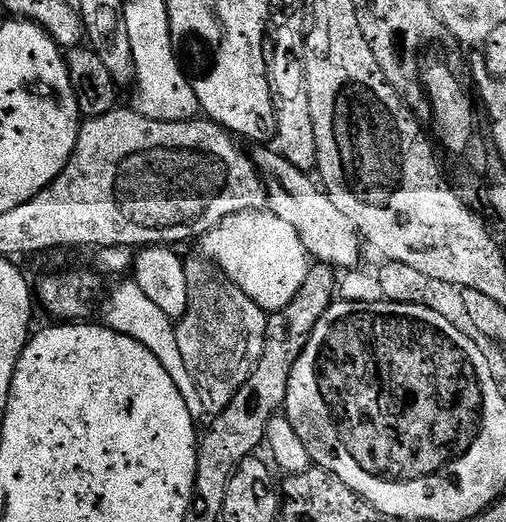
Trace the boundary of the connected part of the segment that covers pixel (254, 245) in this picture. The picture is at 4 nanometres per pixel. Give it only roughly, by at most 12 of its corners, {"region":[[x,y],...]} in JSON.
{"region":[[268,209],[227,216],[198,245],[268,313],[310,268],[300,233]]}

